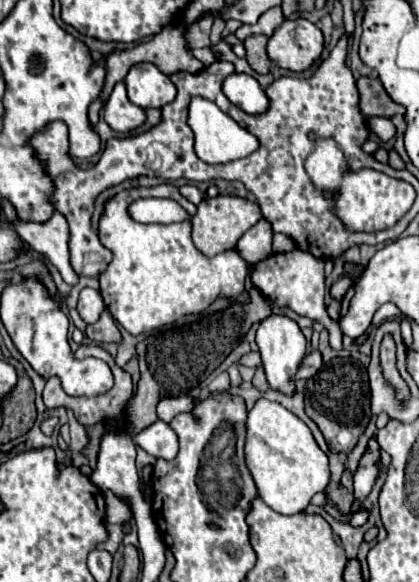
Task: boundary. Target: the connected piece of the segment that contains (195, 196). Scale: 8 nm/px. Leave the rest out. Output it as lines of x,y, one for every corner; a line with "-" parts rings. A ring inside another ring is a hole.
182,185
179,191
188,201
192,201
194,205
198,205
204,199
204,193
198,187
194,187
194,185

